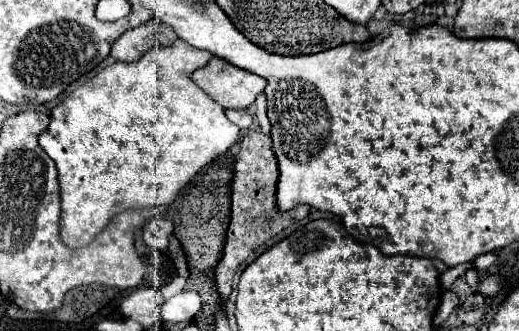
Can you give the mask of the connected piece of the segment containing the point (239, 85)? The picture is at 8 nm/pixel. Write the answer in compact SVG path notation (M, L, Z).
M211 58L203 68L195 70L191 80L195 80L195 84L223 108L235 110L249 108L249 104L253 104L267 86L267 80L261 76L235 68L233 64L227 64L219 58Z

